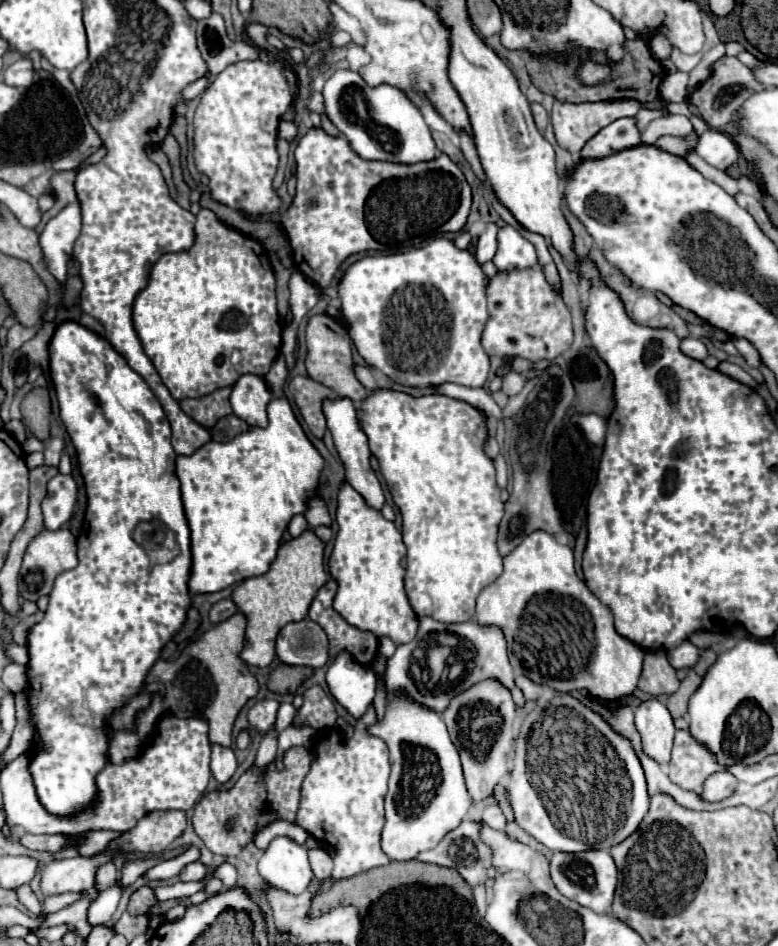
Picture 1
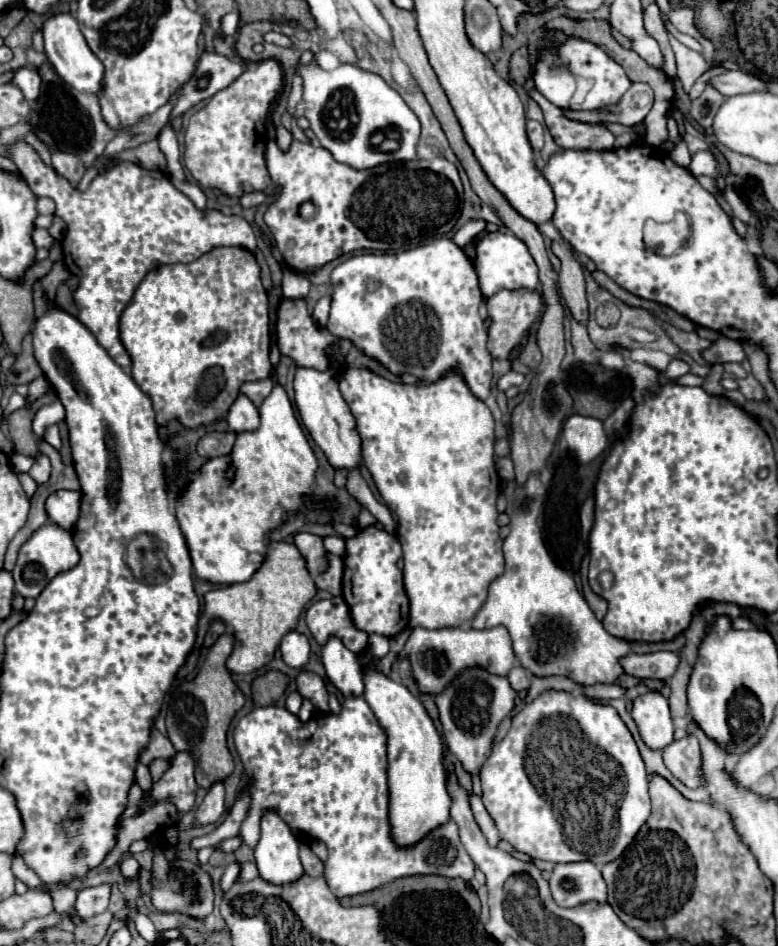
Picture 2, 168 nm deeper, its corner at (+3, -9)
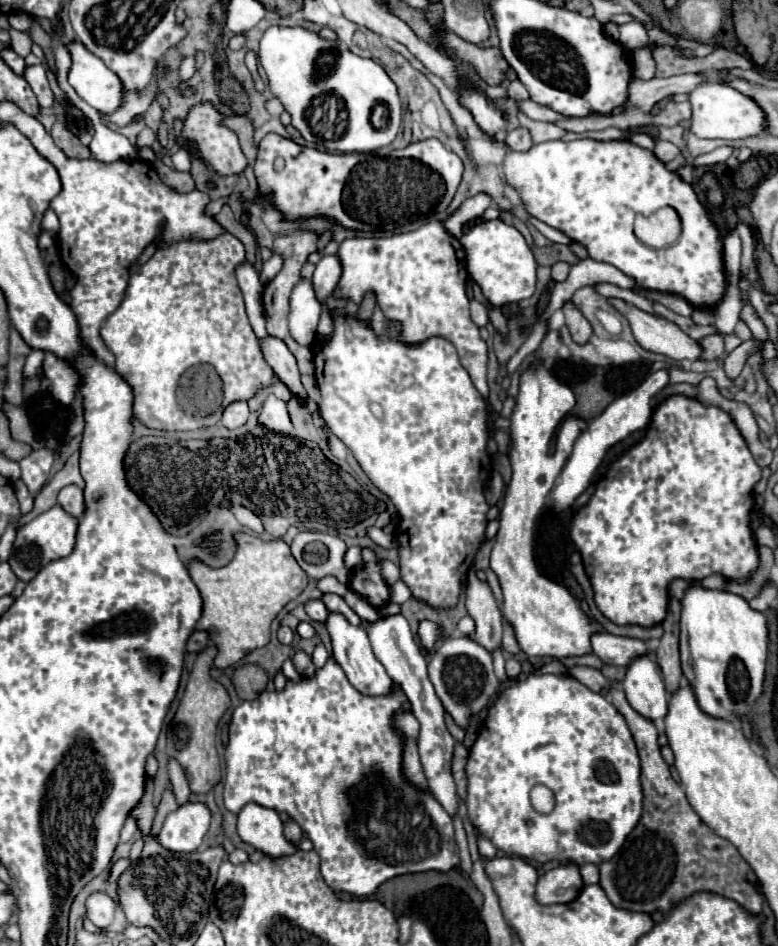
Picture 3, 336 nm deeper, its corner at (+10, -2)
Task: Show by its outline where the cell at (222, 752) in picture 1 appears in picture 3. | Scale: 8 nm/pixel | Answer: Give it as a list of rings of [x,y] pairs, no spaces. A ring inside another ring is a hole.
[[[187,802],[171,812],[159,832],[159,844],[171,852],[195,852],[209,830],[211,812],[203,802]]]

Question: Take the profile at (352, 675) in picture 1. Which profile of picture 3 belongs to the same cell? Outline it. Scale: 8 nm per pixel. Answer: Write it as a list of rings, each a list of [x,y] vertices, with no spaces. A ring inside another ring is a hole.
[[[309,600],[305,604],[305,610],[307,610],[307,614],[309,614],[309,618],[313,622],[319,622],[319,624],[325,624],[327,622],[329,612],[327,612],[327,608],[325,608],[325,604],[321,600]]]

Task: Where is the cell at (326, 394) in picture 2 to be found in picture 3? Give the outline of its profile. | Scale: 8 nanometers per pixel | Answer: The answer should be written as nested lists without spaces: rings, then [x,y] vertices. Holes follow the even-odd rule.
[[[267,336],[263,342],[261,342],[261,350],[263,350],[263,356],[267,360],[267,364],[275,370],[277,378],[289,388],[289,392],[301,400],[301,406],[305,406],[305,400],[307,400],[307,390],[301,382],[301,372],[299,372],[299,366],[297,366],[297,360],[295,356],[289,352],[289,348],[273,338],[273,336]]]

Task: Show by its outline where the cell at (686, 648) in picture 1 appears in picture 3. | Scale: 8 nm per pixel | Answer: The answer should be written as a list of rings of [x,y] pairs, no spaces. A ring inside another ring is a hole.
[[[609,632],[593,634],[591,646],[593,646],[593,654],[611,666],[629,666],[629,662],[633,662],[645,654],[651,654],[647,642],[613,636]]]

